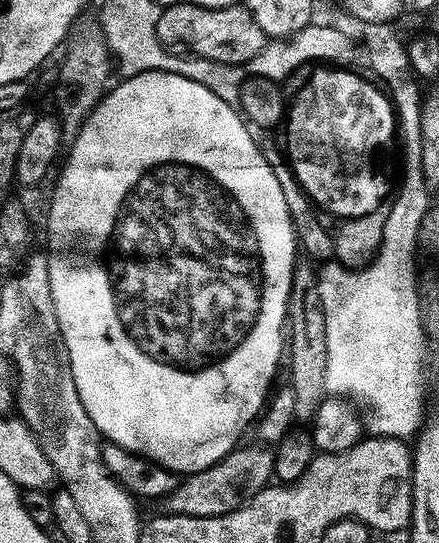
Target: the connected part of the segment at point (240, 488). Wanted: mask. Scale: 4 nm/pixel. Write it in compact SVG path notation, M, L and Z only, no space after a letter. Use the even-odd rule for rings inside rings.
M268 445L255 446L241 446L231 451L218 465L187 476L178 490L163 500L162 507L165 507L165 512L168 515L185 515L195 519L217 519L245 507L276 479L275 450Z

